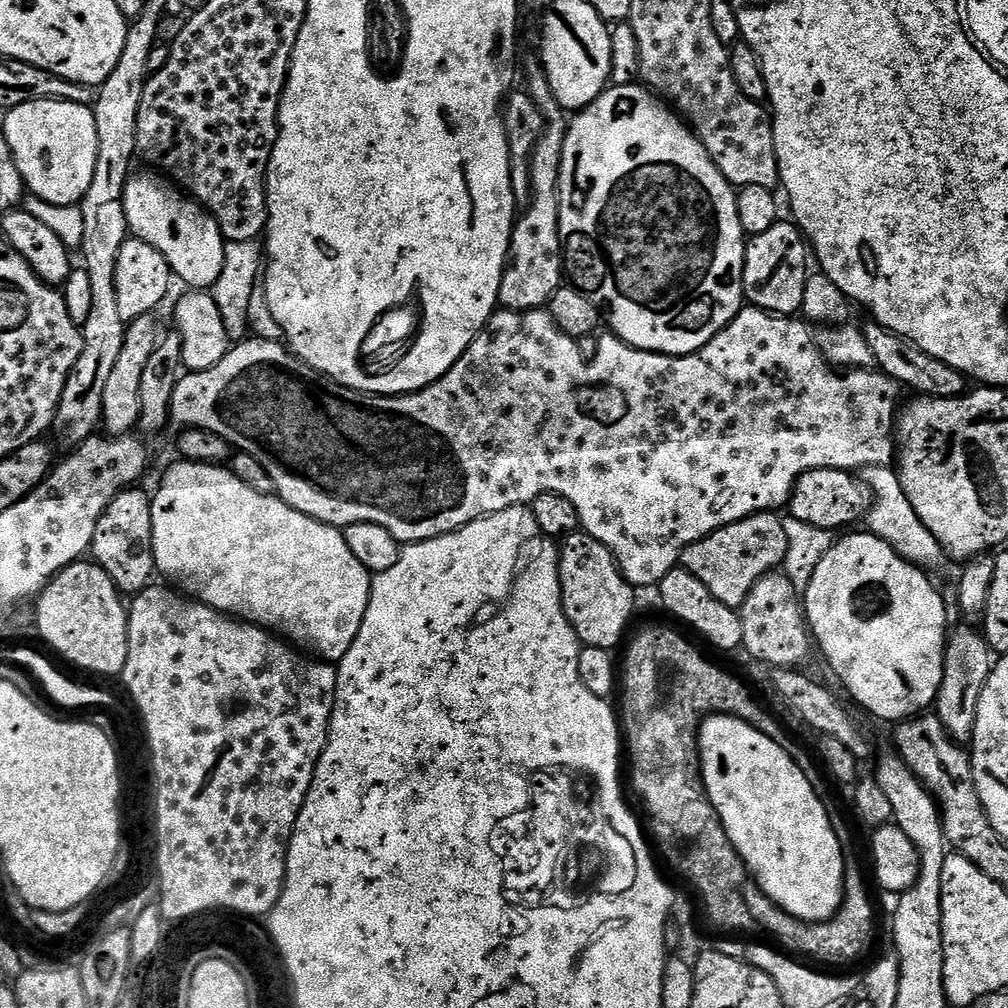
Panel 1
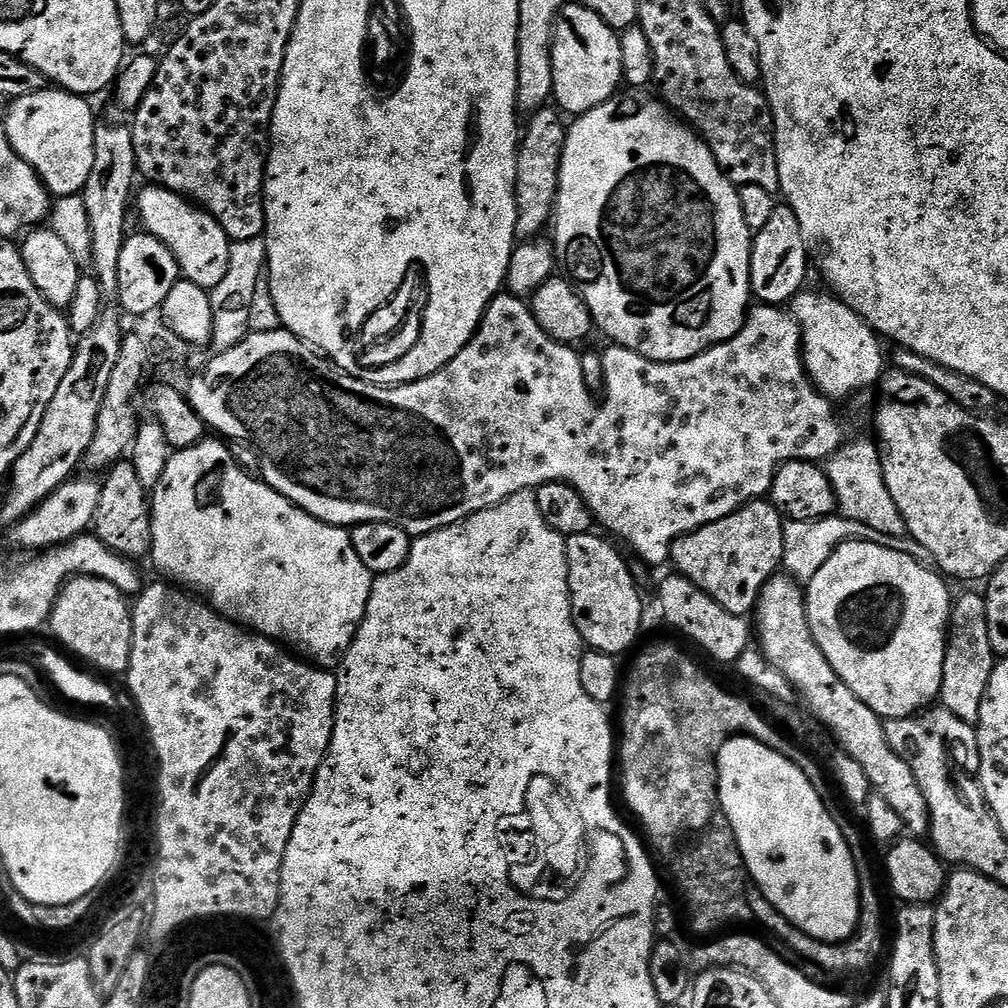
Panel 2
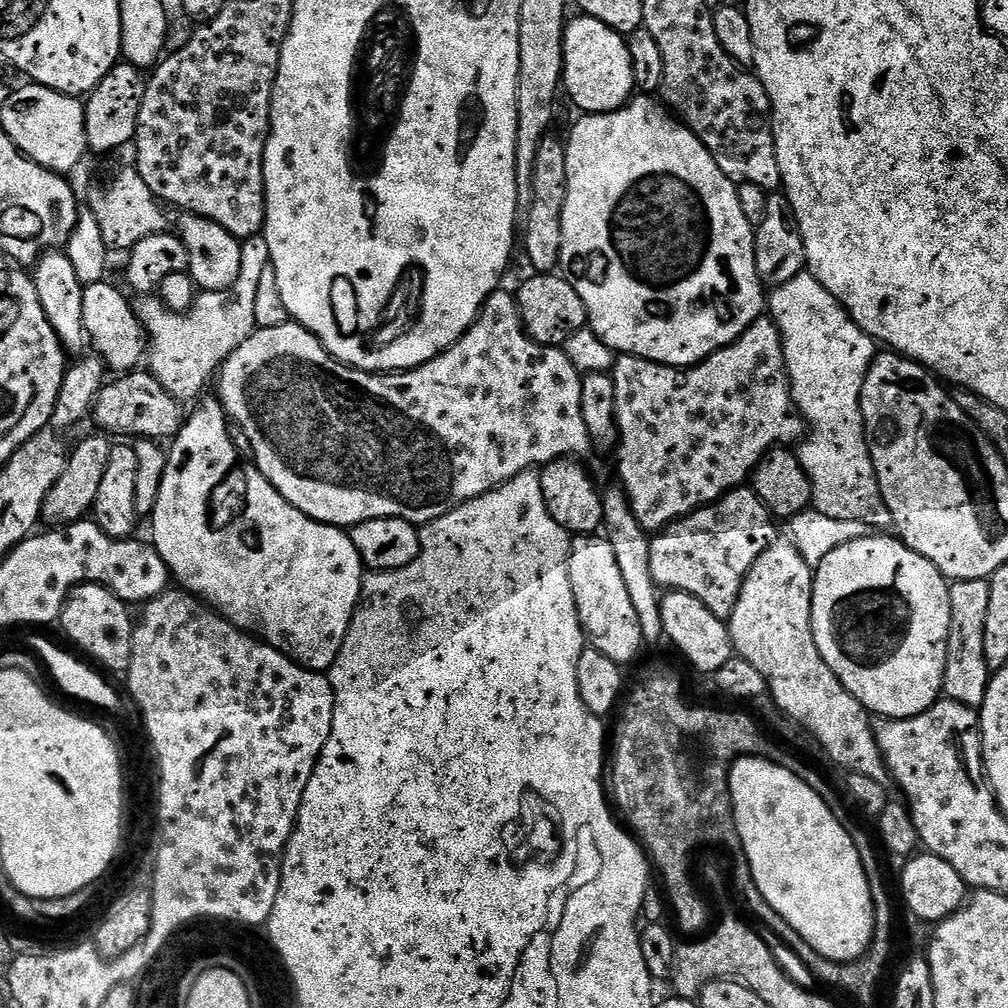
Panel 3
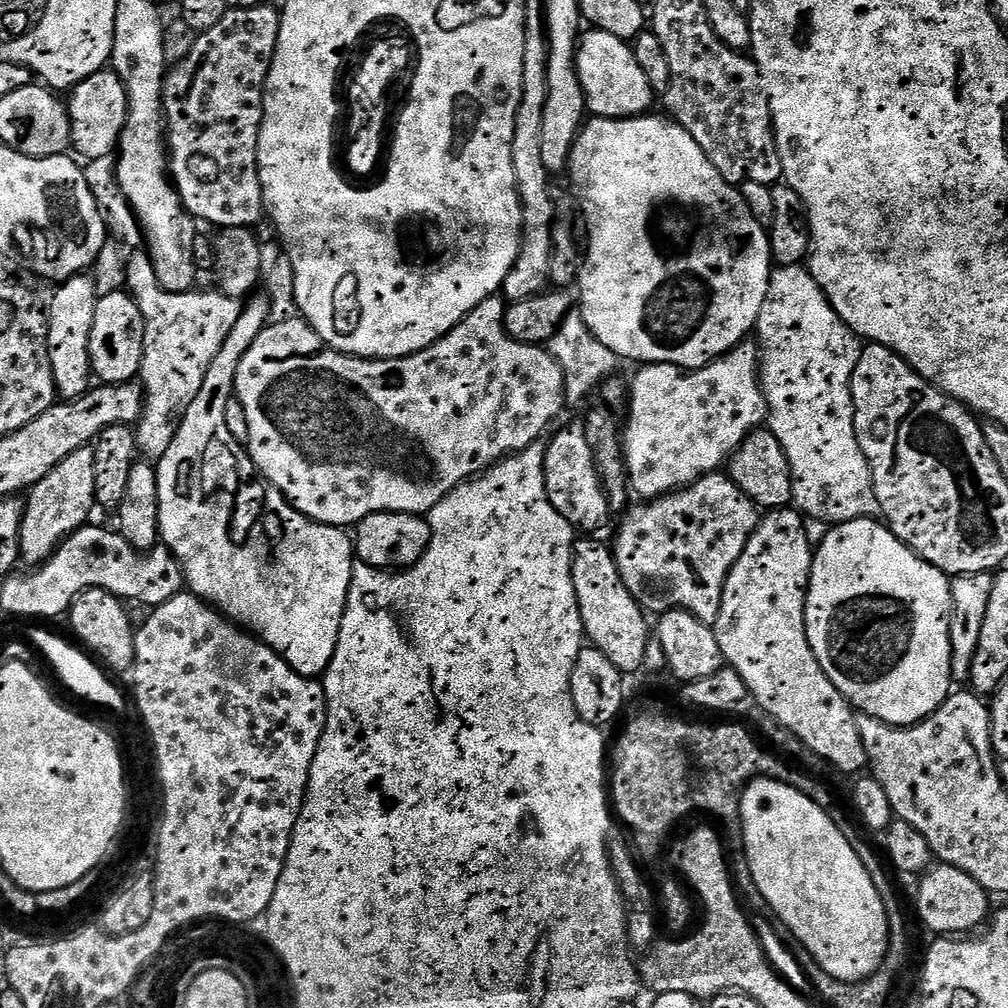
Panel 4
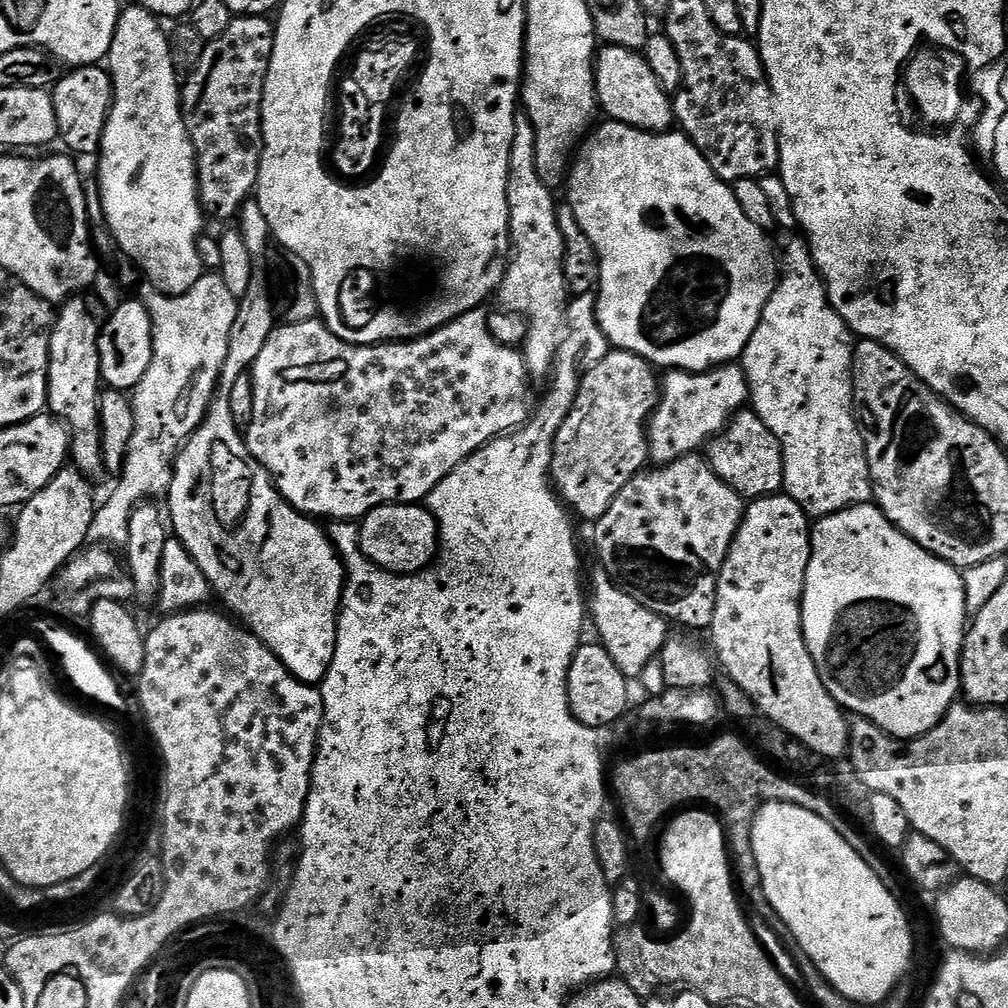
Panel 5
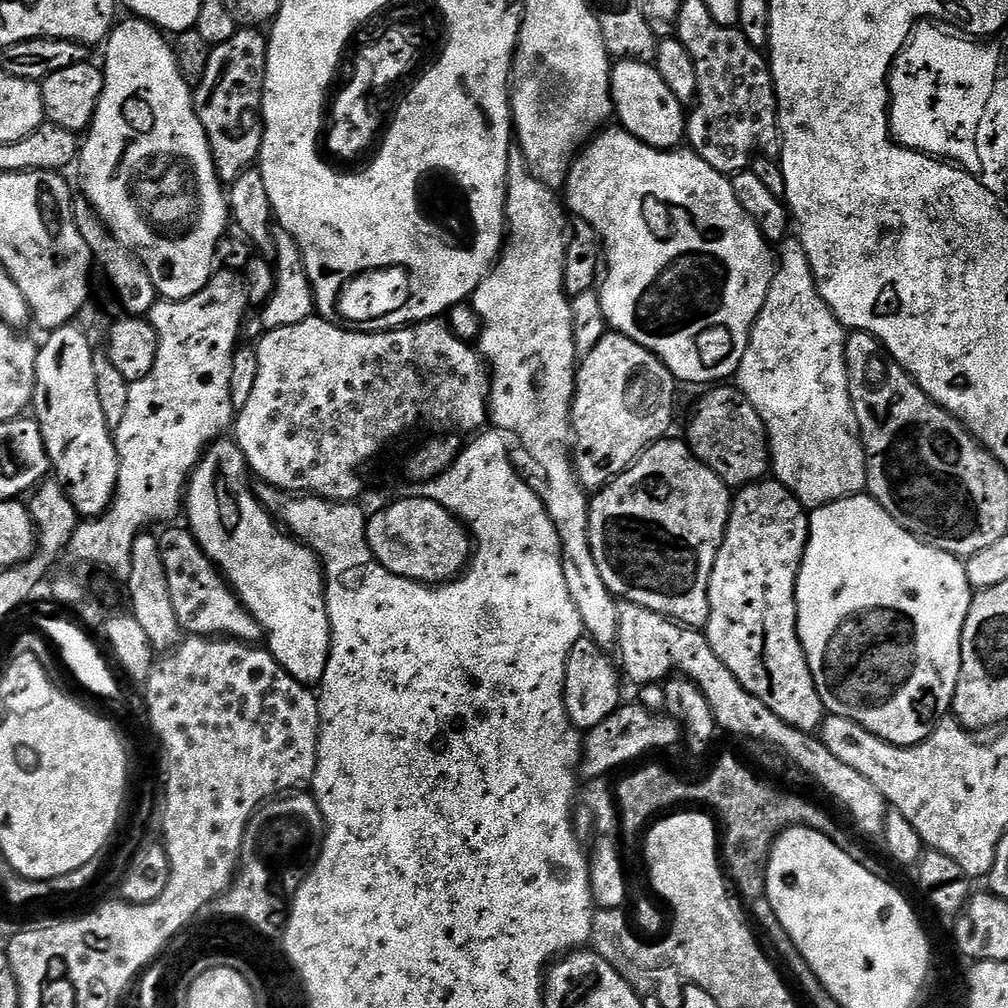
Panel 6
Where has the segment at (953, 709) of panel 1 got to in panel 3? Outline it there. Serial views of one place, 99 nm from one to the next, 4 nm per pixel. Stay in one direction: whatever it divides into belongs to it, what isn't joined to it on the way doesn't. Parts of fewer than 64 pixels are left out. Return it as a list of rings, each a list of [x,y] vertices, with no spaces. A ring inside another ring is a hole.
[[[958,580],[949,587],[950,630],[944,671],[943,695],[947,699],[979,710],[986,698],[990,669],[986,662],[986,609],[990,606],[987,580]]]

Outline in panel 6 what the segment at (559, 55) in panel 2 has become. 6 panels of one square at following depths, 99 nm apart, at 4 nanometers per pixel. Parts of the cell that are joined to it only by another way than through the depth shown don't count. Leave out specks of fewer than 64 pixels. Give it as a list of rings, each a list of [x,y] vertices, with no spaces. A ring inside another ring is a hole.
[[[621,60],[612,66],[612,106],[619,127],[651,148],[672,150],[686,136],[686,108],[662,82],[662,74],[652,64],[637,60]]]

